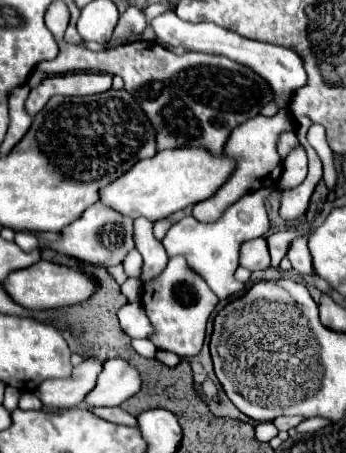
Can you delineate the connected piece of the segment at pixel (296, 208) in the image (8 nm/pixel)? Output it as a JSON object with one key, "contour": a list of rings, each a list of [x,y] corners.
{"contour":[[[309,158],[309,174],[305,182],[293,190],[279,190],[281,192],[281,210],[279,214],[285,220],[295,220],[307,212],[309,198],[317,186],[317,182],[323,176],[323,166],[319,158]]]}

